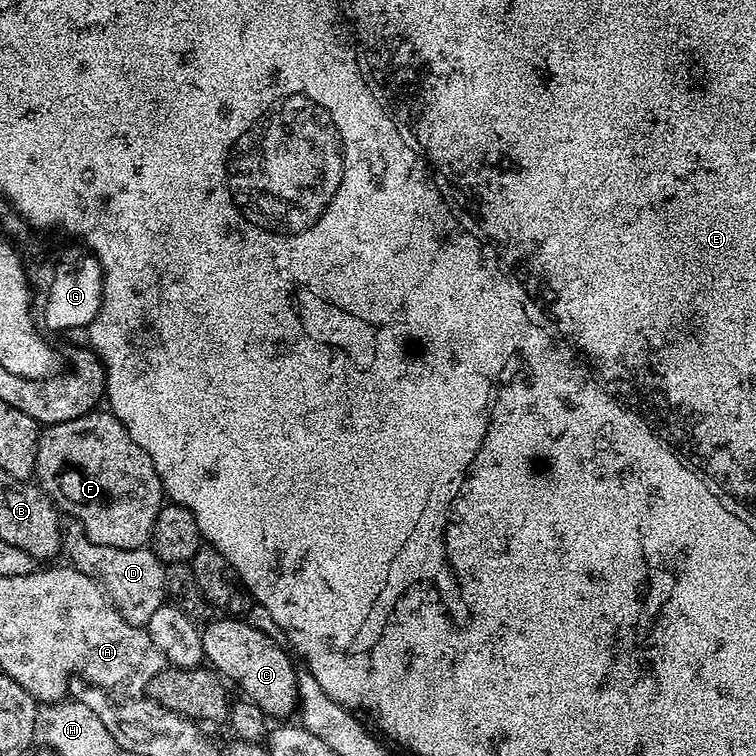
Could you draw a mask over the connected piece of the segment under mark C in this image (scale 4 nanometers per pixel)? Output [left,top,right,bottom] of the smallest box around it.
[203,618,298,717]

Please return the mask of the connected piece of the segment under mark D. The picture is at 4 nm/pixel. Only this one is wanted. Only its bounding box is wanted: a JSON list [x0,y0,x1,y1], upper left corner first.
[62,522,166,628]

